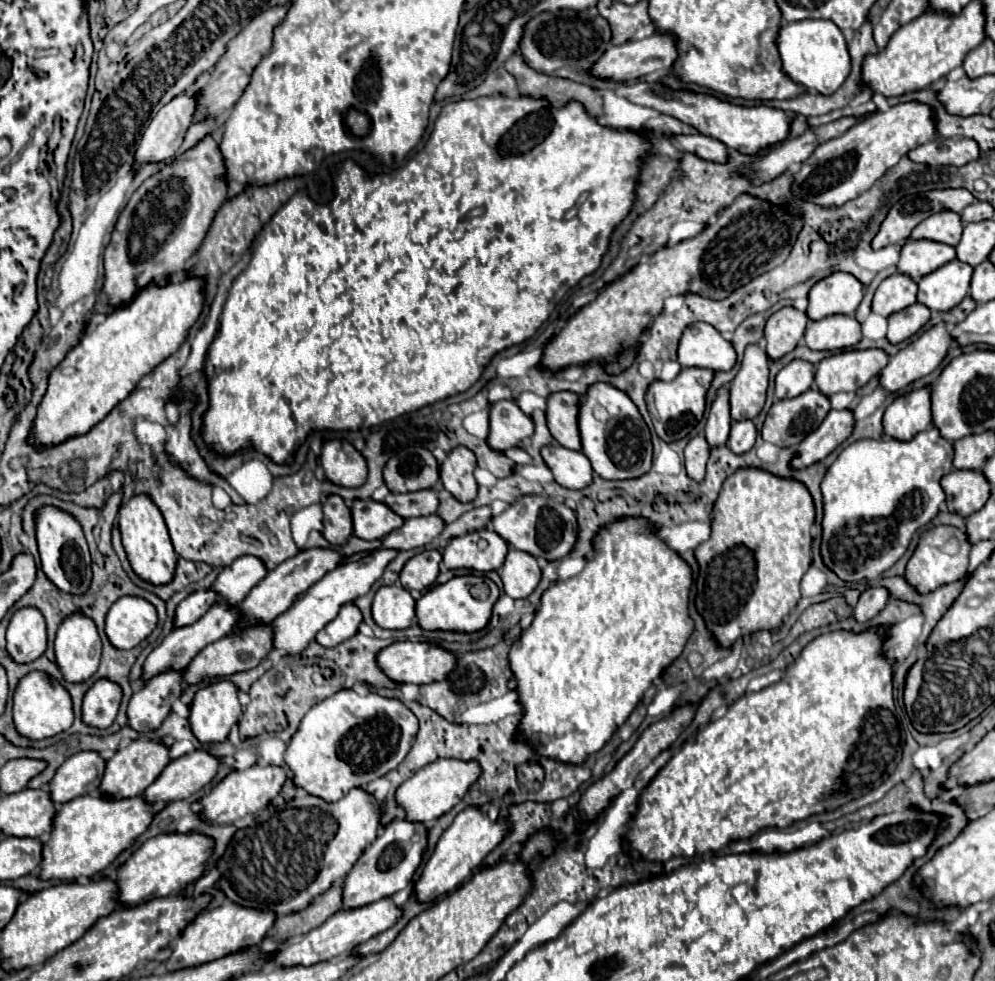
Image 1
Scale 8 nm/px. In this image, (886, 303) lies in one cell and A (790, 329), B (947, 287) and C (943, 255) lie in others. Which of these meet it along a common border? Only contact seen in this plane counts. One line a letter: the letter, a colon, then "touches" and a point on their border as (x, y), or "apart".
A: apart
B: touches (917, 291)
C: touches (906, 274)

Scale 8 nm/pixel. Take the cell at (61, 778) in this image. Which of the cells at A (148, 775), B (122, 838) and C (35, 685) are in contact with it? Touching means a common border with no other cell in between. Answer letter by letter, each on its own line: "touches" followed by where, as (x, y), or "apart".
A: touches (102, 776)
B: touches (77, 796)
C: apart

